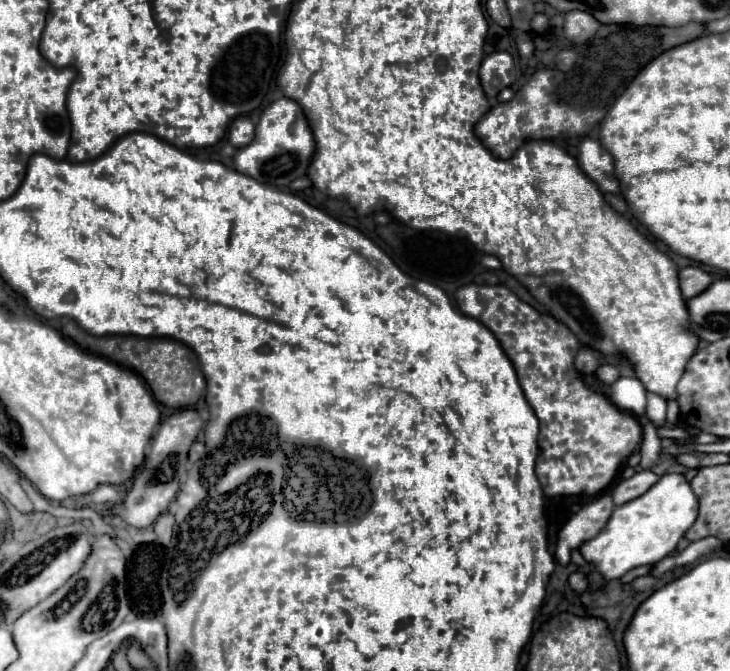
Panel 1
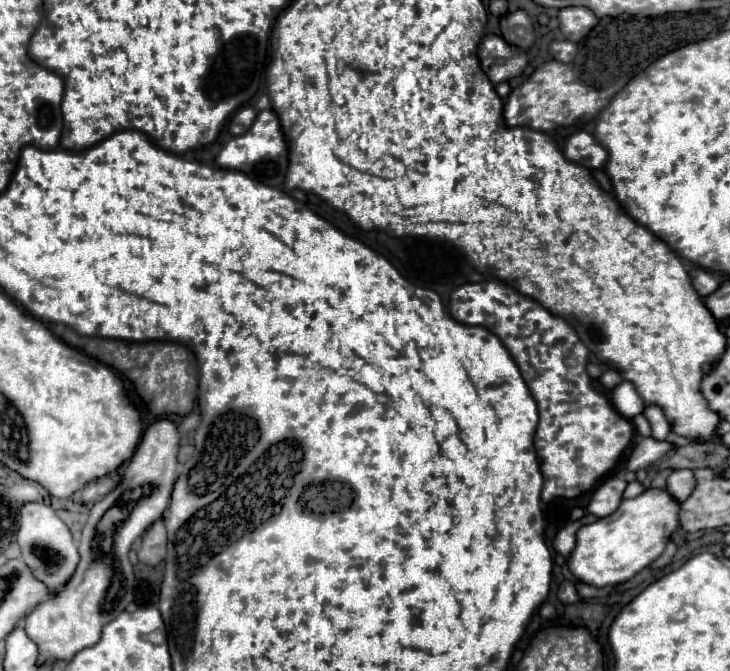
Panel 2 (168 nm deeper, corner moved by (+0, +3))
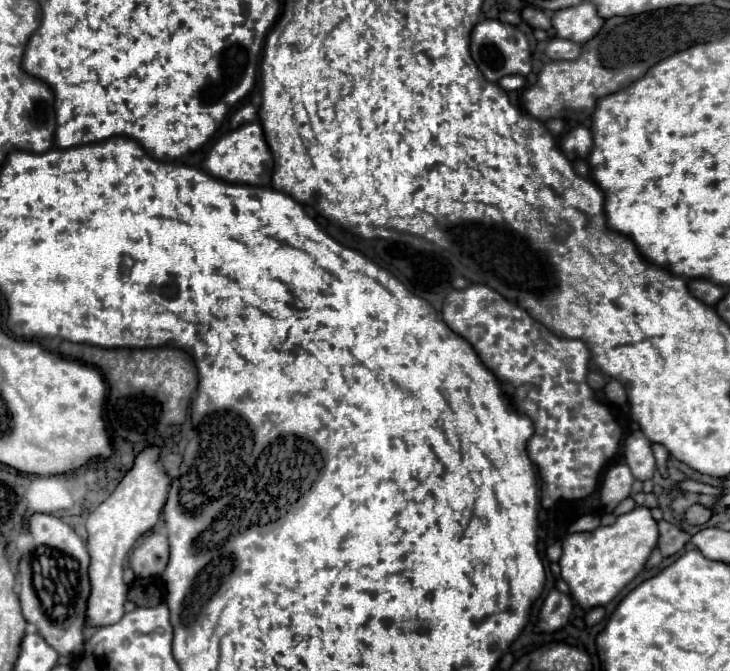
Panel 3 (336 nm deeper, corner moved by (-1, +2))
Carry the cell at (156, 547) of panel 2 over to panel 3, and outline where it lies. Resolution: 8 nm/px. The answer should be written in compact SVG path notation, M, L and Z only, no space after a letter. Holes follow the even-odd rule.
M152 532L130 554L130 568L138 578L162 576L166 564L168 564L168 538L162 532Z

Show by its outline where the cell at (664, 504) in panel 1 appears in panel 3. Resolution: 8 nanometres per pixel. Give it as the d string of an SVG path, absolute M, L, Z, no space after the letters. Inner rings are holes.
M644 506L634 508L632 512L620 516L616 520L616 524L612 524L612 526L600 526L592 532L578 532L578 534L566 536L562 540L562 556L560 556L558 564L560 564L560 576L568 584L572 600L576 600L580 608L596 608L596 606L608 604L644 568L656 542L658 542L658 526L656 526L650 510Z

